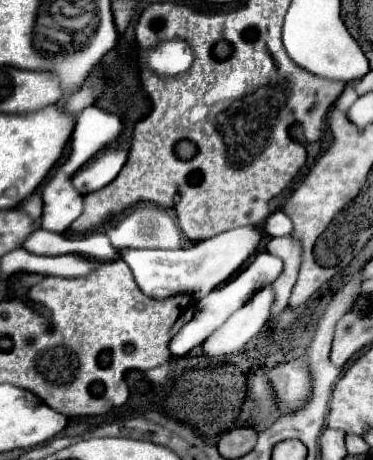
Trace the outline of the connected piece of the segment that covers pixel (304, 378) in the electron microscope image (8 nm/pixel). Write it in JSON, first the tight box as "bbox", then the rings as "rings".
{"bbox":[267,358,311,414],"rings":[[[297,358],[267,370],[267,378],[277,400],[277,408],[283,414],[291,414],[305,406],[311,396],[311,372],[307,368],[307,358]]]}

